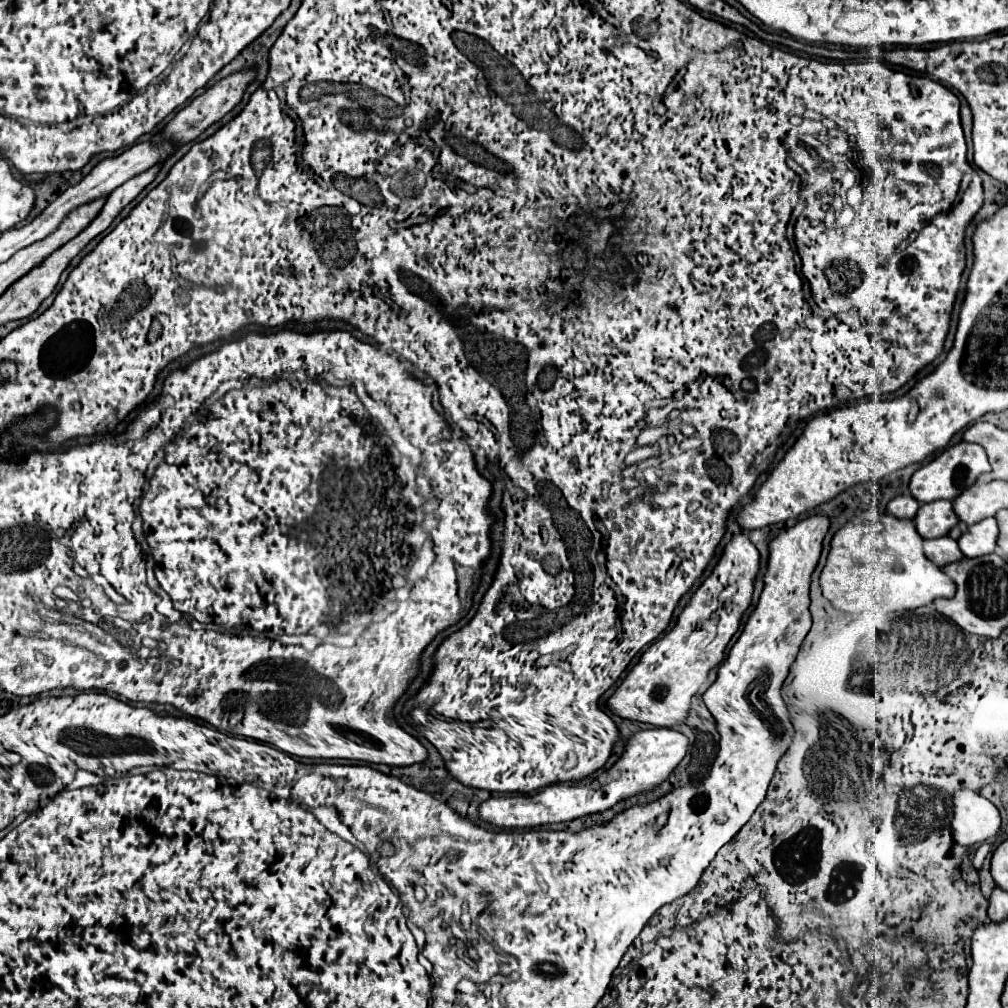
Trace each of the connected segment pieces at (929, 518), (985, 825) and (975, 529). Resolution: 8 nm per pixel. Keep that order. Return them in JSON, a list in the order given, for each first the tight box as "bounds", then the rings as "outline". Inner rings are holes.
[{"bounds":[915,501,959,539],"outline":[[[931,501],[919,507],[919,515],[915,515],[915,525],[919,519],[919,535],[923,539],[945,537],[949,529],[959,521],[953,513],[951,501]]]},{"bounds":[951,789,1001,847],"outline":[[[957,789],[953,793],[953,815],[951,835],[965,847],[973,847],[995,837],[1001,827],[997,807],[971,789]]]},{"bounds":[957,517,997,559],"outline":[[[989,517],[985,521],[969,525],[957,543],[963,555],[969,559],[993,553],[997,547],[997,521]]]}]

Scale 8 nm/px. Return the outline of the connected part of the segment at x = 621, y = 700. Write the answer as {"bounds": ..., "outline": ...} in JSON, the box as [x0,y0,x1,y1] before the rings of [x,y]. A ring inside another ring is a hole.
{"bounds":[605,533,759,727],"outline":[[[745,533],[735,535],[725,545],[713,573],[697,587],[683,607],[675,627],[641,655],[639,663],[605,699],[605,709],[621,719],[649,723],[653,727],[679,725],[687,717],[691,697],[707,689],[703,683],[709,669],[725,659],[723,651],[737,633],[741,617],[751,603],[757,571],[759,551]]]}

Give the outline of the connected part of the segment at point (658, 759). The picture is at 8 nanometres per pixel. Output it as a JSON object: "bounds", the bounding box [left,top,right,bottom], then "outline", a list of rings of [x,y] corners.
{"bounds":[479,729,687,829],"outline":[[[645,729],[631,735],[623,747],[621,757],[615,761],[613,767],[603,771],[593,783],[589,785],[565,785],[553,783],[545,789],[537,791],[535,795],[513,795],[513,797],[499,797],[489,799],[479,807],[481,819],[505,827],[505,829],[527,829],[547,823],[561,823],[571,821],[589,813],[599,813],[613,807],[617,801],[631,797],[641,791],[649,791],[663,783],[669,773],[681,763],[687,753],[685,737],[673,729]]]}

